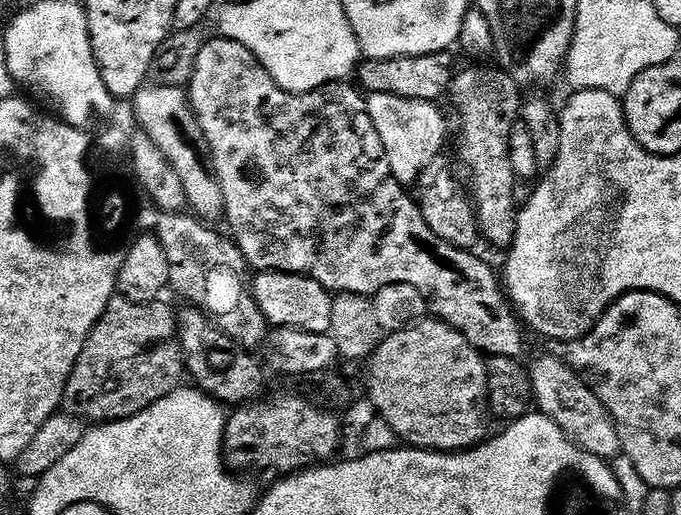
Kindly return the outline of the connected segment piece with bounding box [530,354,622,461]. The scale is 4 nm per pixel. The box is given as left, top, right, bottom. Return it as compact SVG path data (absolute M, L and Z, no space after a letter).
M549 354L534 361L530 364L530 379L535 407L549 416L577 448L597 456L599 460L611 461L621 455L620 439L612 415L600 405L600 399L591 388L562 360Z

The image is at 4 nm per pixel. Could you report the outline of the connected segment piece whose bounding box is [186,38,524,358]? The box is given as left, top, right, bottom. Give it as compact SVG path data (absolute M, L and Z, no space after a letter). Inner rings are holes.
M209 39L198 54L196 69L192 71L192 78L186 85L186 91L188 101L192 103L192 112L196 116L195 127L206 145L207 155L208 152L212 155L210 168L224 195L224 216L232 227L230 236L239 248L243 263L248 263L250 267L260 272L289 272L291 276L309 276L311 280L317 280L322 287L332 284L329 292L333 294L338 294L342 288L375 288L376 290L376 284L390 286L388 280L392 280L395 284L409 284L421 292L430 305L431 311L433 308L436 311L433 313L439 319L450 327L457 328L474 347L480 349L481 353L489 357L523 357L524 336L520 333L522 324L514 315L513 309L506 303L506 296L502 291L502 284L497 273L495 276L478 257L472 256L476 254L447 244L434 234L434 230L430 230L430 226L426 226L420 213L419 203L411 195L404 196L405 189L396 181L390 170L390 162L386 158L382 138L378 138L378 130L374 130L374 122L370 122L370 114L362 99L361 89L356 86L351 88L351 83L348 82L337 82L303 94L284 92L268 77L268 73L264 71L261 64L256 62L250 50L246 50L233 40L215 39ZM368 244L376 244L376 248L372 248L372 268L368 268Z

